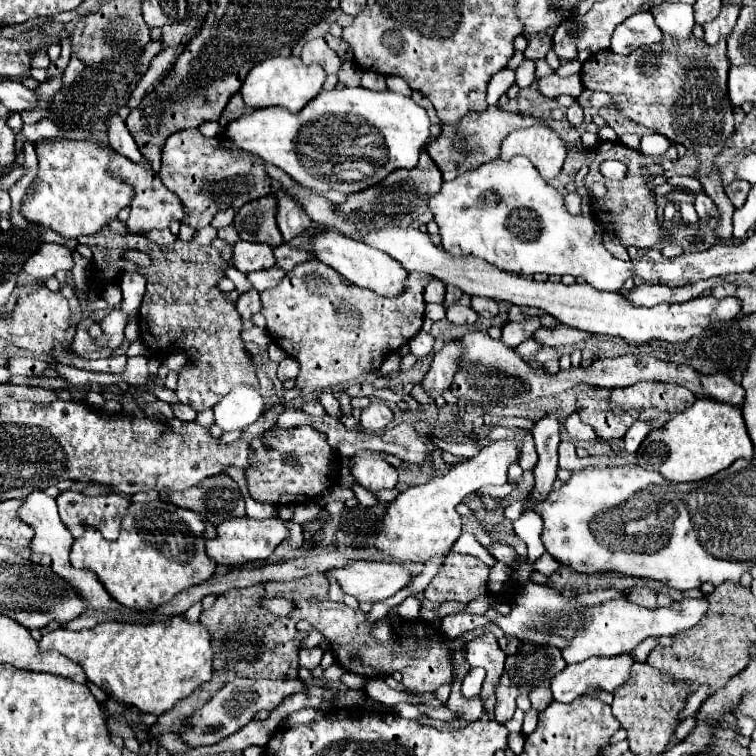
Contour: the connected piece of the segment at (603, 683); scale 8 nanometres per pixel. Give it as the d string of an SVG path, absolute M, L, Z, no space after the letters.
M629 655L621 657L591 657L577 665L567 665L553 681L553 699L559 703L571 703L577 697L595 691L613 691L629 679L629 669L635 661Z

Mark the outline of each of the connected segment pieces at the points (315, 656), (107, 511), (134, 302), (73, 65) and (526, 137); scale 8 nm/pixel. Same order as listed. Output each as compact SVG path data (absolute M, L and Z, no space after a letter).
M313 647L313 649L301 649L299 651L299 665L305 667L305 669L313 669L321 663L321 657L323 657L323 651L319 647Z
M63 491L57 497L61 521L73 537L81 537L87 527L95 527L109 541L119 537L121 519L125 517L129 503L129 497L119 493L87 497L83 493Z
M125 273L119 281L121 289L123 289L123 303L121 309L129 315L129 319L137 317L137 309L141 305L143 293L145 293L145 277L143 275L135 275L135 273Z
M75 55L71 57L71 61L69 61L69 65L67 65L67 69L65 69L65 73L63 73L63 85L69 85L69 83L73 83L73 79L77 79L79 77L79 73L81 73L81 69L83 69L85 65L83 65L83 61L81 59L77 59Z
M537 123L533 127L509 133L501 145L501 159L507 161L513 155L529 157L541 177L545 181L551 181L563 167L567 145L551 127Z

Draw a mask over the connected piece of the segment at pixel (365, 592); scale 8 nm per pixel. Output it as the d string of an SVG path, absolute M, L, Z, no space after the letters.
M355 561L343 569L331 571L341 589L359 601L383 601L411 581L411 571L403 563L379 563L379 561Z

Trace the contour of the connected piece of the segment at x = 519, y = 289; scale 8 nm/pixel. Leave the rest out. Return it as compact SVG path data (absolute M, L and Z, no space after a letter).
M295 183L295 187L285 189L291 197L303 205L307 215L311 217L313 223L321 223L327 227L335 227L343 235L363 241L365 245L371 245L379 251L389 253L395 261L403 265L403 269L411 271L423 271L447 285L459 287L467 295L481 295L481 297L491 297L491 299L503 299L513 305L529 305L529 307L539 307L545 313L553 315L557 321L563 325L597 333L597 335L613 335L621 337L631 343L647 343L651 339L659 341L669 341L669 343L681 343L689 341L691 337L699 335L705 327L709 327L715 321L731 321L741 313L737 297L725 297L725 299L715 299L713 295L709 297L695 297L687 303L673 303L673 305L655 305L655 307L635 307L629 301L621 297L621 293L603 293L593 289L587 283L575 283L575 285L563 285L563 283L539 283L529 277L513 275L507 271L501 271L487 261L479 257L455 257L445 253L443 249L435 247L429 239L427 233L421 233L419 229L413 227L387 227L387 229L375 229L369 223L363 223L361 219L353 217L351 213L339 213L337 205L329 201L327 197L319 195L317 191L311 191L311 187L303 187Z

